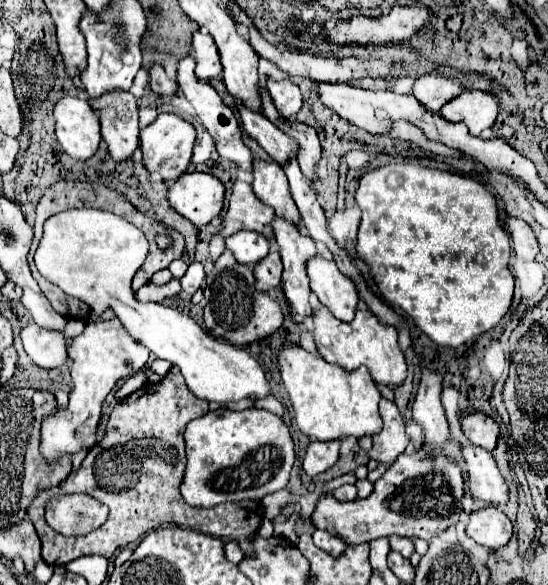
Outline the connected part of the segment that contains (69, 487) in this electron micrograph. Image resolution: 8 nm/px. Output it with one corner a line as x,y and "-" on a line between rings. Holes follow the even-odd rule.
173,365
169,373
159,383
145,383
133,395
121,399
107,423
107,433
101,443
89,449
81,467
71,473
57,489
41,489
27,509
29,521
35,525
41,539
41,557
49,565
67,565
69,561
83,555
103,555
113,557
119,549
129,543
139,541
147,531
177,525
193,531
201,531
213,537
235,539
245,555
253,555
251,537
257,533
257,525
263,521
263,507
259,503
259,519
249,519
249,511
241,503
215,505
213,509
191,507
181,497
181,481
185,475
185,443
183,431
191,419
203,417
207,413
207,403
193,397
187,389
181,371
-
67,493
87,493
109,507
109,517
105,525
93,533
65,539
53,531
43,517
45,503
55,495

